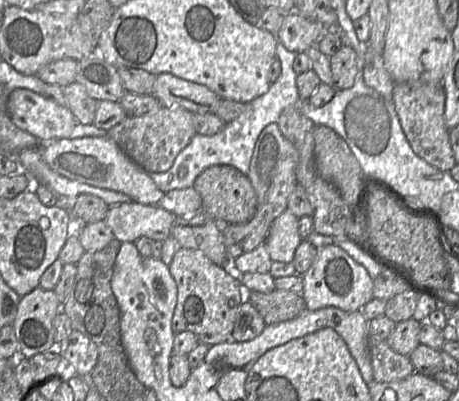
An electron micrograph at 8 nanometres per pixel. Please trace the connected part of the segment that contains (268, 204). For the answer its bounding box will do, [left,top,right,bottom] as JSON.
[223,123,298,264]

